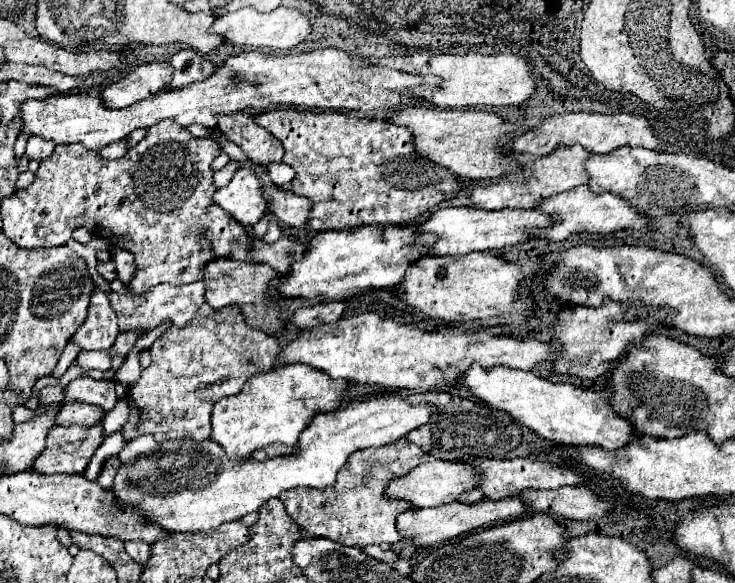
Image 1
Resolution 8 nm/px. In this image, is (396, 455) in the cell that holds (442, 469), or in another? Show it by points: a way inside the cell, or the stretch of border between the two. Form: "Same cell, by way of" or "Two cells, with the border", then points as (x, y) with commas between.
Two cells, with the border (384, 493), (385, 485), (388, 485), (391, 477), (405, 476), (405, 473), (410, 472), (412, 468), (421, 464), (424, 459)

